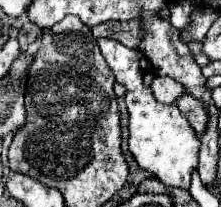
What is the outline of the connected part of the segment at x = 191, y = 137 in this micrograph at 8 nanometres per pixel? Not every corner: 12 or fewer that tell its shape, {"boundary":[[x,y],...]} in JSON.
{"boundary":[[115,39],[99,49],[125,93],[129,151],[189,189],[199,137],[151,93],[151,65]]}

